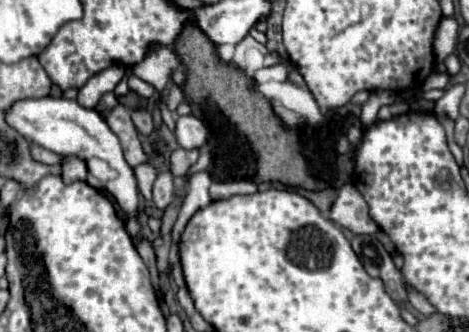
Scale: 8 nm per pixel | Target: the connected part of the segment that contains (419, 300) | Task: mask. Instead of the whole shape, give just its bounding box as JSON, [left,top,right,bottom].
[409,290,435,316]

